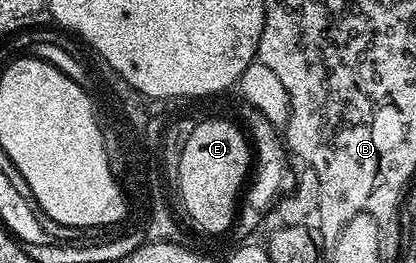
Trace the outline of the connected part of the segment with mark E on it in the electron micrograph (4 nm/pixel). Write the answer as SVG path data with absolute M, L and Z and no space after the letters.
M229 120L197 122L179 158L181 205L186 217L205 234L225 232L234 227L233 215L237 212L237 204L239 208L239 197L251 172L250 141L246 133L234 124Z

